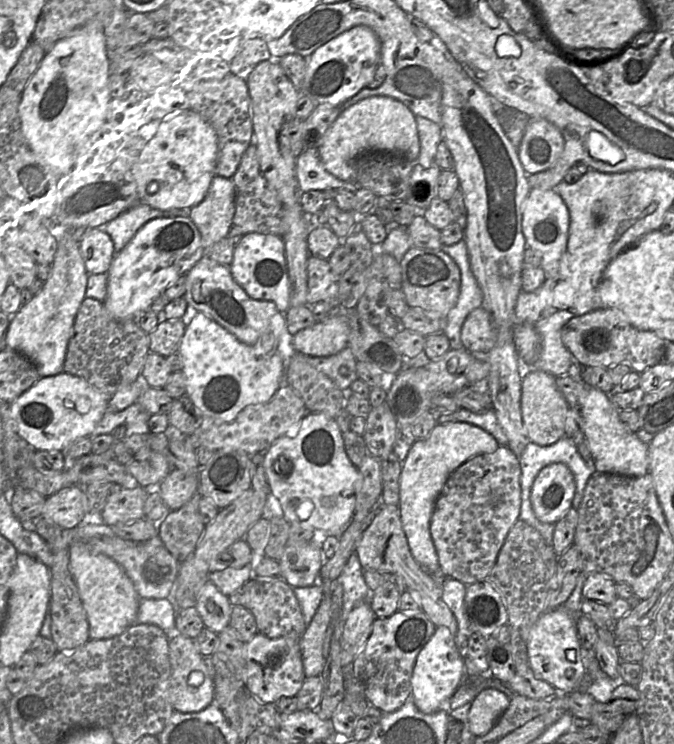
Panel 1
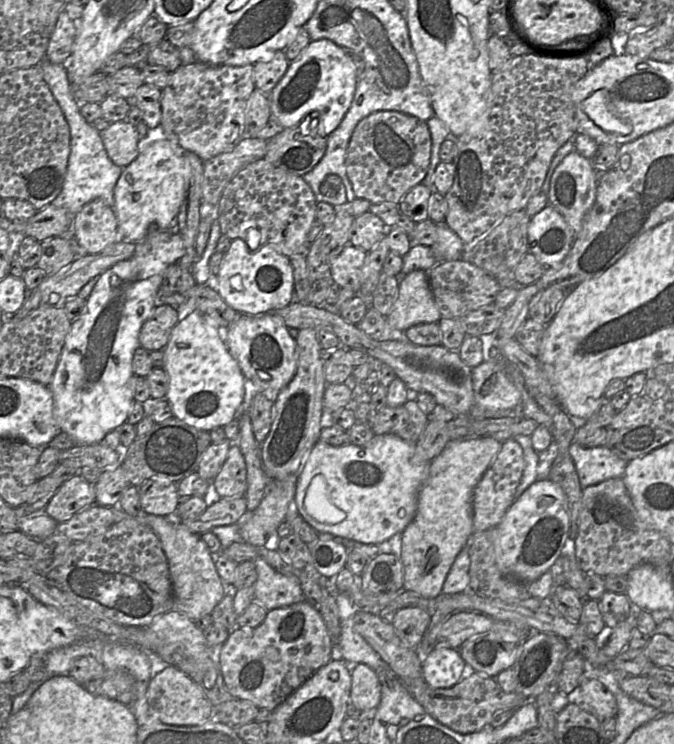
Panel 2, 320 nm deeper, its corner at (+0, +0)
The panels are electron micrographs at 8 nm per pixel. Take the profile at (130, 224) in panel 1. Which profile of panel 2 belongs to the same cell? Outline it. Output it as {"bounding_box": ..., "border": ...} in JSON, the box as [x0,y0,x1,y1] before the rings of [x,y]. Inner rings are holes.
{"bounding_box":[37,58,123,215],"border":[[[45,58],[37,66],[40,66],[45,82],[63,111],[71,136],[70,155],[62,189],[51,204],[65,209],[72,215],[77,214],[84,205],[95,199],[103,200],[114,209],[114,189],[123,168],[110,160],[100,132],[81,115],[80,103],[74,98],[73,87],[68,80],[64,65],[51,63]]]}

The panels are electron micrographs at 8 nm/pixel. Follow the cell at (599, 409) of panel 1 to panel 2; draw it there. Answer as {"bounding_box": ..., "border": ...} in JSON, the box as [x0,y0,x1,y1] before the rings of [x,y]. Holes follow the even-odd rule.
{"bounding_box":[528,204,574,267],"border":[[[549,204],[531,218],[528,242],[529,252],[545,267],[557,267],[568,255],[574,233],[562,214]]]}

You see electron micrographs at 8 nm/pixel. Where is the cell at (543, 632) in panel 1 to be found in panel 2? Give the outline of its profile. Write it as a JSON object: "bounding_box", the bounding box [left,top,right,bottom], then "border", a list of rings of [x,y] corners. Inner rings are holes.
{"bounding_box":[568,673,617,723],"border":[[[584,673],[578,687],[568,694],[568,699],[595,716],[600,723],[617,715],[614,695],[597,678],[584,677]]]}

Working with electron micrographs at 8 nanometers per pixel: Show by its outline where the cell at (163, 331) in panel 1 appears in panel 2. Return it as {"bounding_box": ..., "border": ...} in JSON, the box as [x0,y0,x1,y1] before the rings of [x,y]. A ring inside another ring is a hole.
{"bounding_box":[140,303,178,351],"border":[[[157,303],[140,331],[140,346],[148,351],[163,350],[178,321],[178,311],[173,306]]]}

